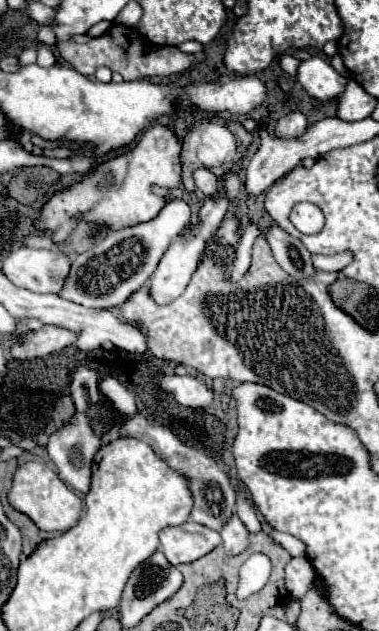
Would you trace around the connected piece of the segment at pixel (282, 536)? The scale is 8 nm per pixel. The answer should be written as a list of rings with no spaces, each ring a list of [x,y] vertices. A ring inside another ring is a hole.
[[[262,521],[262,527],[264,527],[266,533],[270,533],[272,537],[276,537],[276,541],[280,541],[283,548],[286,549],[292,557],[306,557],[305,545],[302,541],[290,534],[274,531],[266,521]]]

